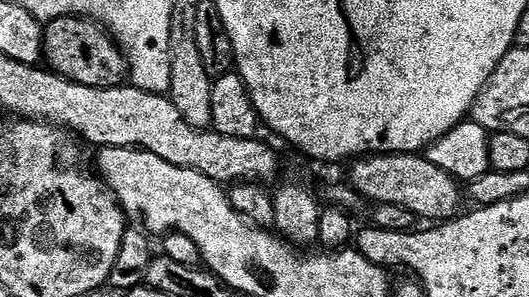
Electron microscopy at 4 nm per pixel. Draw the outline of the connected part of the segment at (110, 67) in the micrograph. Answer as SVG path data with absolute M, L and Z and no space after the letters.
M63 16L48 22L43 27L43 59L46 66L55 74L65 77L70 83L89 85L90 87L117 87L128 78L129 64L127 56L118 43L100 24L77 16Z

